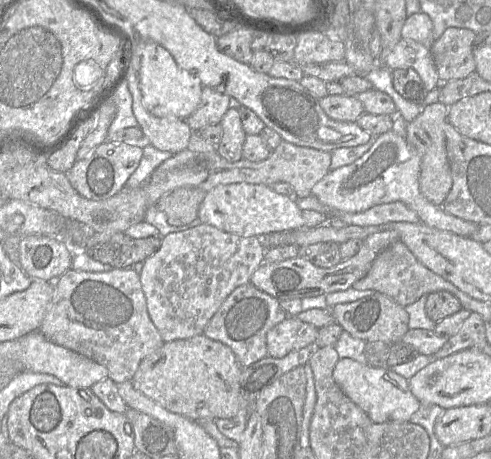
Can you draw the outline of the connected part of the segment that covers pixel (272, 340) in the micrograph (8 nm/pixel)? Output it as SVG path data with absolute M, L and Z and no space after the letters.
M288 316L270 329L266 336L268 355L282 358L290 352L314 344L318 336L316 326L305 323L297 317Z

